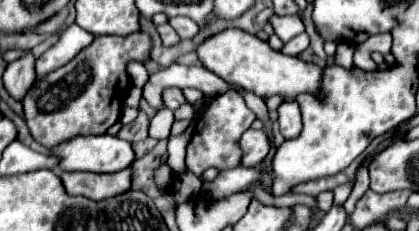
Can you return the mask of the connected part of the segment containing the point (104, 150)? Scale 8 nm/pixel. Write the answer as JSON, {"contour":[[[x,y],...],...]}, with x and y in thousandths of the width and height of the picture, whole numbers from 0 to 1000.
{"contour":[[[255,576],[246,584],[193,584],[126,645],[141,714],[136,749],[150,740],[217,740],[217,749],[274,749],[303,732],[322,697],[322,662],[308,610],[289,610]]]}

